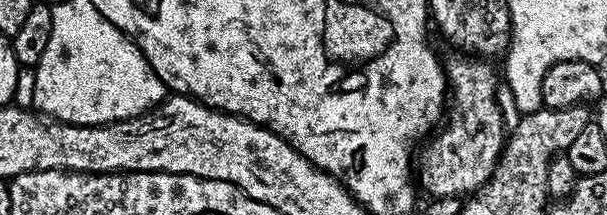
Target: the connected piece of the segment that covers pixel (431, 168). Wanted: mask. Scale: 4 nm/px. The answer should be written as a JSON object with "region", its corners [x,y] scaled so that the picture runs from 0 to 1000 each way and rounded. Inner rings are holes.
{"region":[[[746,247],[741,274],[731,279],[743,474],[730,586],[705,651],[707,688],[690,721],[690,870],[699,902],[702,888],[720,926],[746,926],[751,907],[778,912],[807,847],[825,740],[825,698],[832,684],[835,586],[825,540],[825,498],[819,484],[822,349],[812,335],[806,293],[811,288],[766,247]]]}

